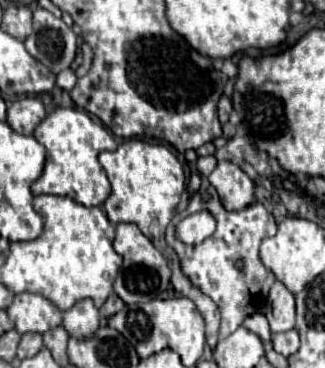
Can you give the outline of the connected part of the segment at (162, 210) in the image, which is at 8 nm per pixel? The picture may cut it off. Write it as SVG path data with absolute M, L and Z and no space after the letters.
M127 140L123 142L117 150L113 152L101 152L99 154L99 162L105 168L109 182L111 182L111 196L105 200L105 212L111 220L111 224L119 224L119 222L133 222L139 226L139 230L155 244L155 248L159 248L163 252L163 256L169 260L171 266L171 284L175 288L177 294L189 298L195 302L197 310L203 314L205 324L207 324L207 344L213 350L217 344L217 334L219 334L219 308L217 304L205 296L201 290L197 290L189 278L181 272L179 266L179 258L177 254L165 244L165 228L171 222L175 208L179 204L181 192L185 190L185 172L183 166L179 164L179 160L175 158L175 154L163 146L163 144L149 144L143 140Z

